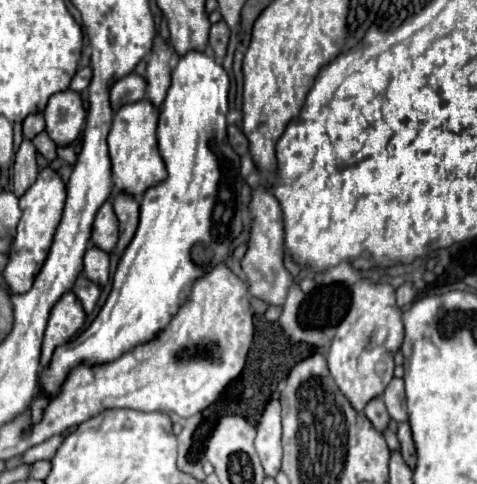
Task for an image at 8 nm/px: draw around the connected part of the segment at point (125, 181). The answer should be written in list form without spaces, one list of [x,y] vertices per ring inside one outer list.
[[[150,100],[124,104],[114,114],[114,122],[112,122],[112,128],[108,134],[108,146],[110,146],[116,192],[128,192],[130,196],[140,196],[152,184],[158,184],[160,180],[164,180],[166,168],[164,168],[164,160],[158,152],[156,124],[158,124],[158,110]]]

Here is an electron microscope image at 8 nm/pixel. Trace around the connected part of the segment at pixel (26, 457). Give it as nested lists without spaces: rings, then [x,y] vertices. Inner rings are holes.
[[[52,436],[48,440],[44,440],[42,444],[36,444],[32,448],[28,448],[22,454],[22,462],[20,464],[34,464],[36,460],[50,460],[56,454],[56,448],[60,446],[62,436]]]

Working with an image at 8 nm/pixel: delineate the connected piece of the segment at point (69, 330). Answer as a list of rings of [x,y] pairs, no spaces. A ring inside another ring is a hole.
[[[66,292],[50,312],[42,342],[42,366],[48,366],[54,348],[68,342],[84,326],[84,320],[86,314],[82,302],[76,298],[74,292]]]

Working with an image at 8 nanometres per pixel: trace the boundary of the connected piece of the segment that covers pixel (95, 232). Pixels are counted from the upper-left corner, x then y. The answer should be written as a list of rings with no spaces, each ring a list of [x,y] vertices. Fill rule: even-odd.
[[[110,200],[100,206],[94,226],[92,226],[92,242],[104,252],[112,252],[118,242],[118,220]]]

